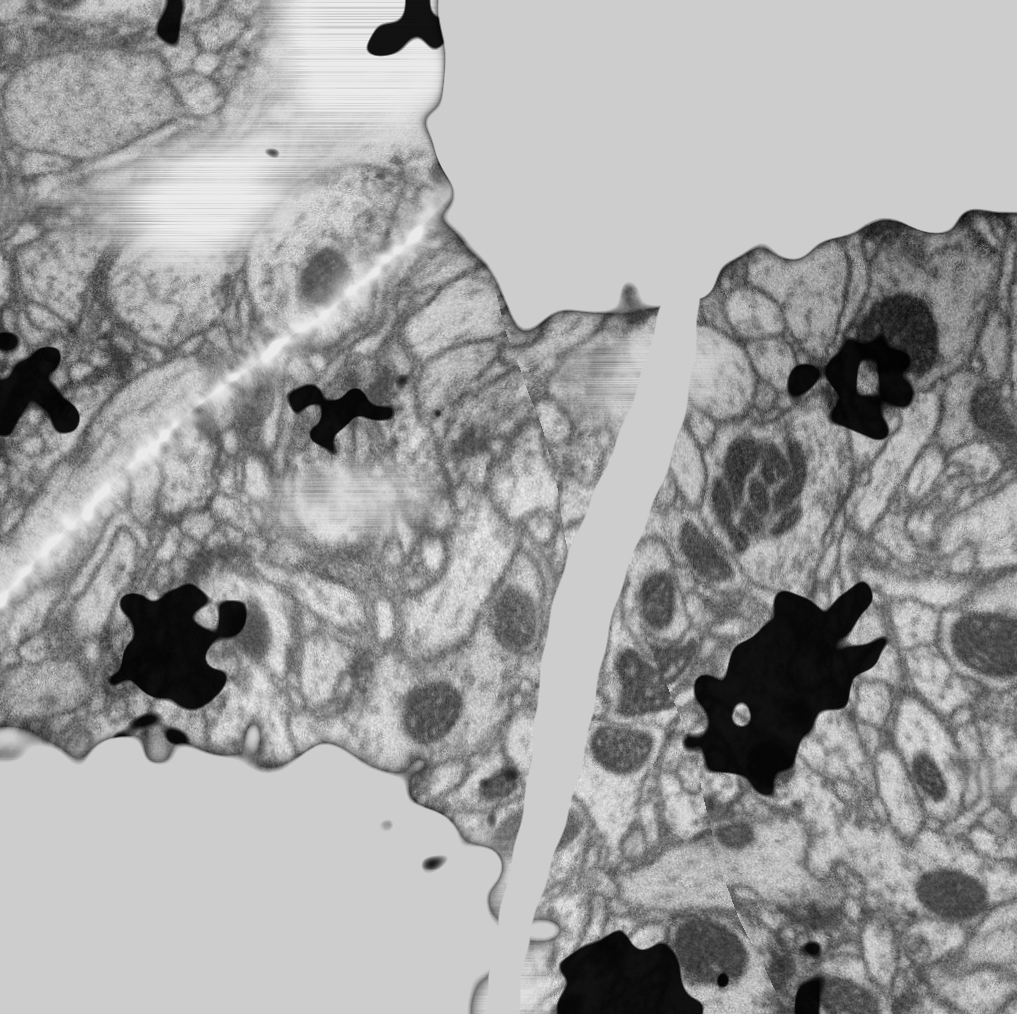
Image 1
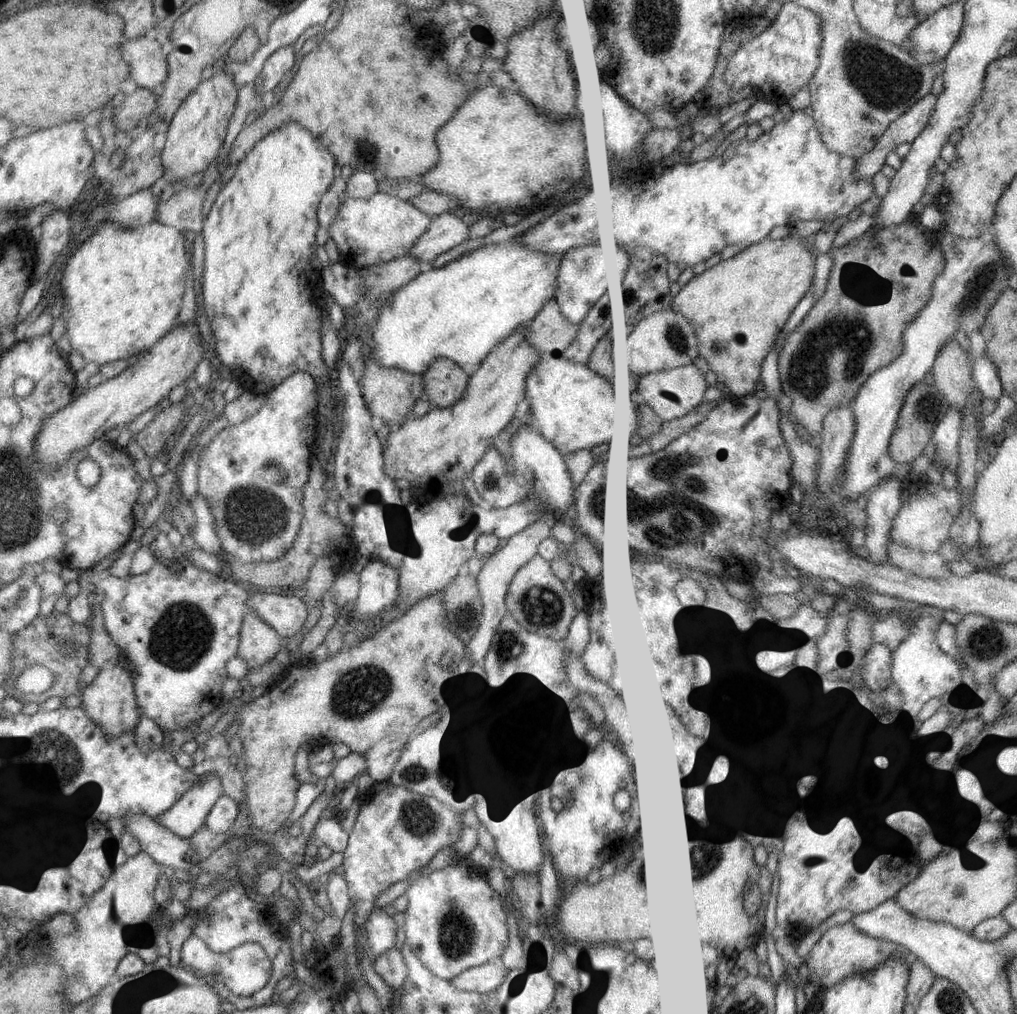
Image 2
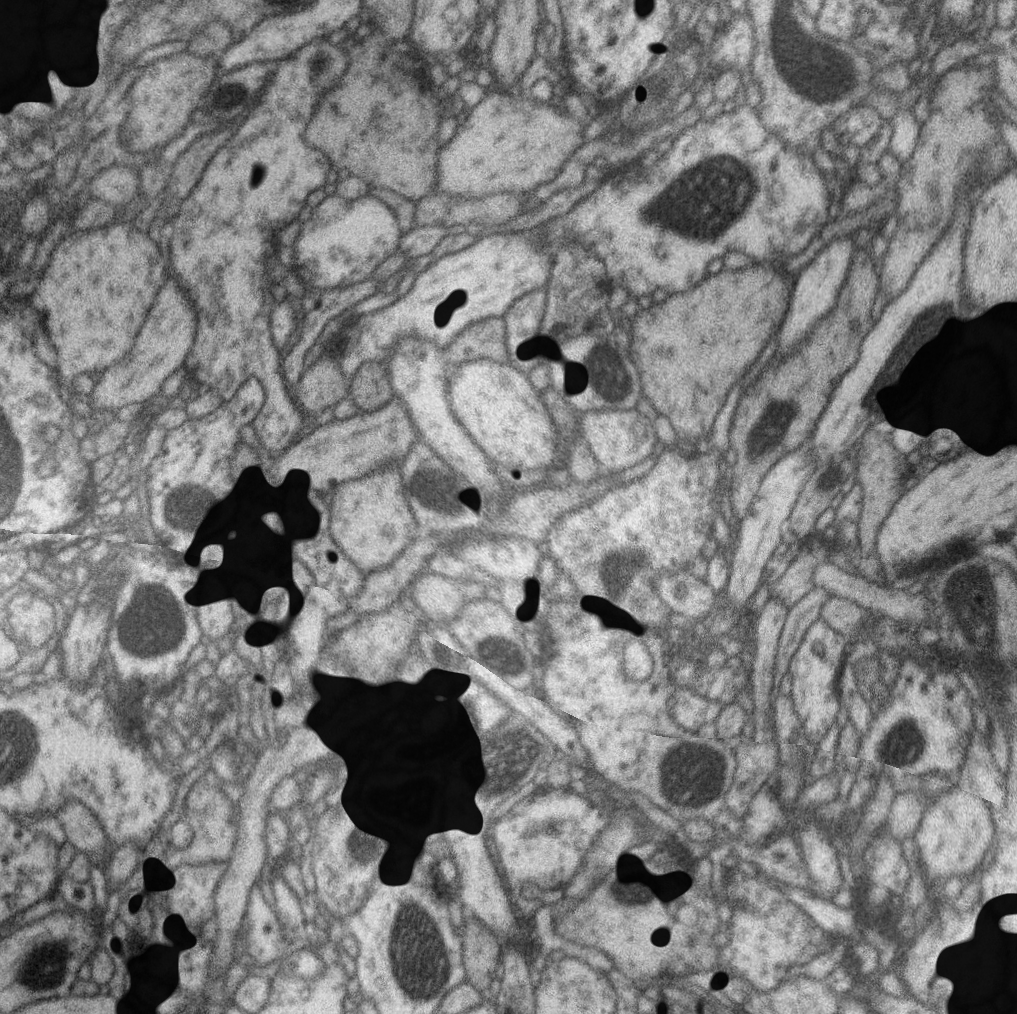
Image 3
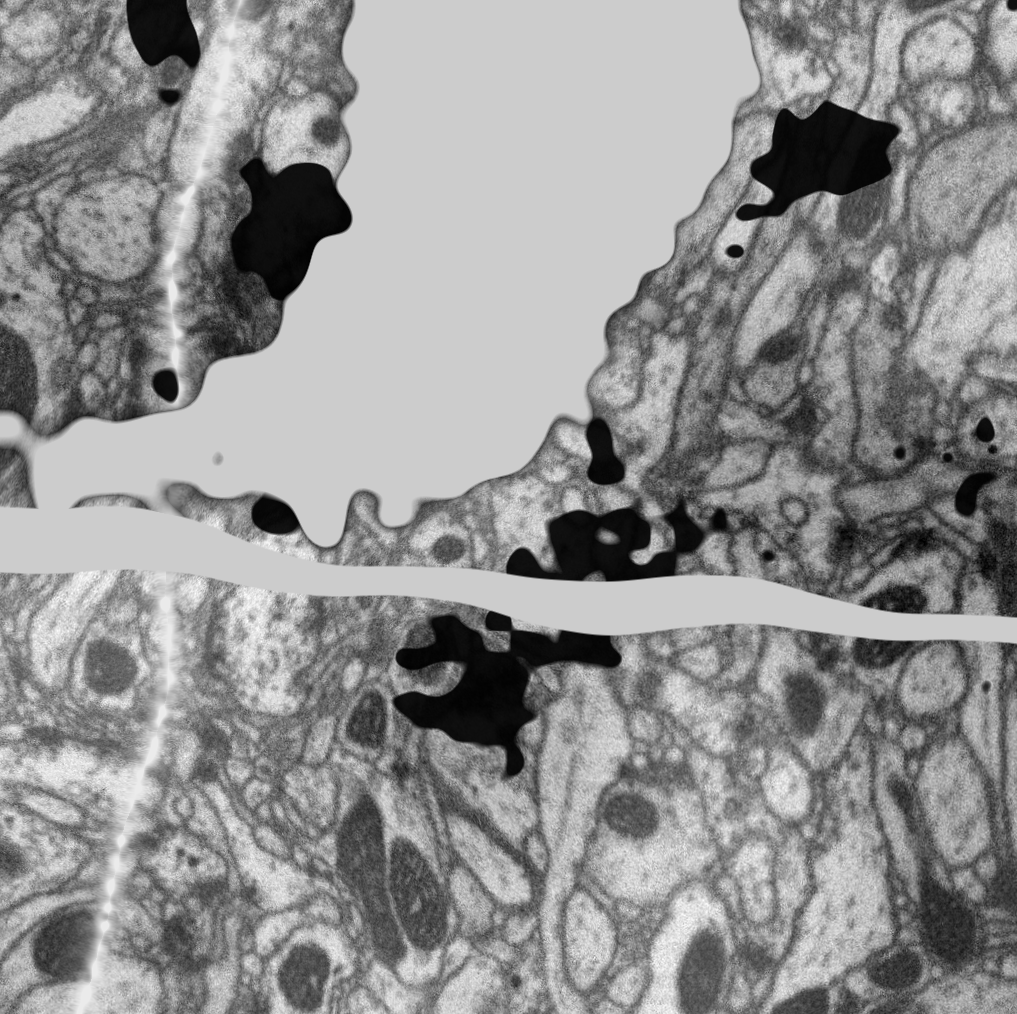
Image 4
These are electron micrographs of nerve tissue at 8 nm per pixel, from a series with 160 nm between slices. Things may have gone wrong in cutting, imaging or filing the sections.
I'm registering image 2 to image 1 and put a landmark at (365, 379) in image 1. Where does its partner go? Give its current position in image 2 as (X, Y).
(318, 404)

